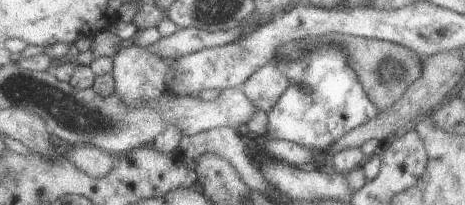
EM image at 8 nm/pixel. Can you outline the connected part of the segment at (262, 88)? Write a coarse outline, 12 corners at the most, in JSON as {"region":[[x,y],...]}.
{"region":[[273,63],[255,69],[238,87],[266,112],[290,79]]}

